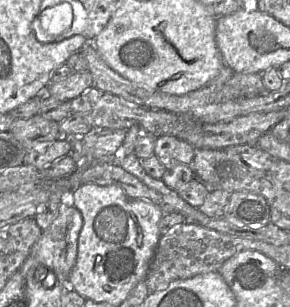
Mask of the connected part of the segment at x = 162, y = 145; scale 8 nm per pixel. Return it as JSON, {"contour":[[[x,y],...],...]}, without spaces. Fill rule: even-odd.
{"contour":[[[161,135],[155,139],[154,154],[168,169],[177,164],[190,165],[194,158],[195,148],[185,140]]]}

